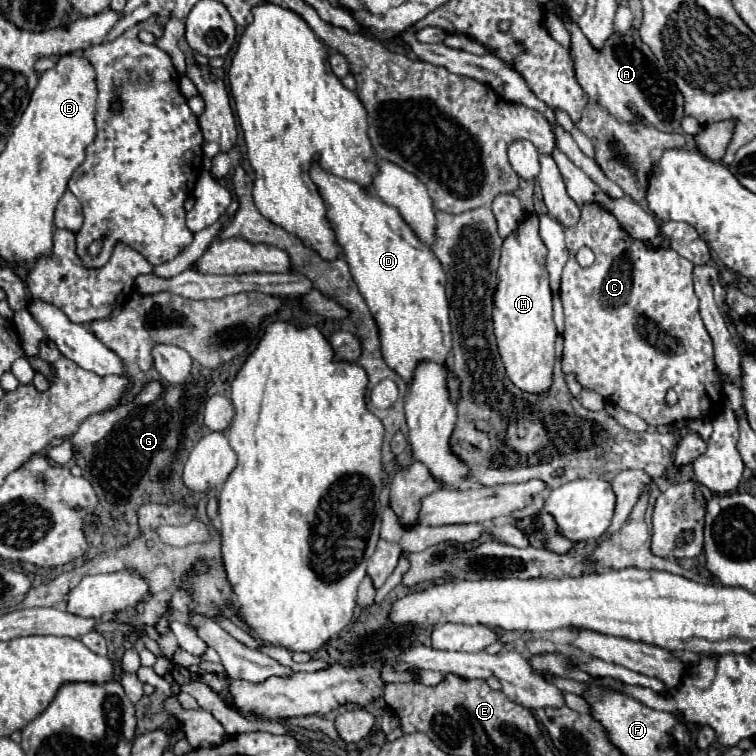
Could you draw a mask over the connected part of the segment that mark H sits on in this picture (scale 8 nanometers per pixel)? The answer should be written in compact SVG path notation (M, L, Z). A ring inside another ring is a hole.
M528 216L518 226L518 234L512 234L502 244L502 258L498 268L498 288L494 292L494 334L500 358L504 362L506 374L514 386L524 392L534 392L538 396L546 396L552 384L552 370L554 370L554 340L556 340L556 326L552 320L552 292L548 286L548 272L546 272L546 246L538 236L538 216Z

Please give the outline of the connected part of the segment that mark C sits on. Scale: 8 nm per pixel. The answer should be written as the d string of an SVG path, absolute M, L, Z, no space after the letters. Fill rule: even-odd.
M584 204L578 224L566 228L564 234L570 258L564 266L560 284L560 300L566 316L562 372L576 374L582 388L594 390L610 404L638 414L650 426L686 422L698 416L716 416L724 408L724 402L714 364L712 338L702 324L698 298L692 288L694 264L674 250L652 250L644 242L634 240L618 224L612 212L600 204ZM582 246L588 246L596 254L590 268L582 268L576 262L576 252ZM670 388L674 388L680 398L676 406L664 404L664 396Z

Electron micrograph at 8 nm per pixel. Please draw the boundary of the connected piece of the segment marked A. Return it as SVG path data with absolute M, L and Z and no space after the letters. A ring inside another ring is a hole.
M564 18L564 24L572 34L570 54L576 66L576 78L592 100L596 100L620 122L646 124L658 128L660 132L678 130L684 118L684 98L676 84L668 80L666 72L658 68L658 60L652 50L636 34L612 34L602 50L594 50L570 18ZM630 104L636 110L630 110Z

